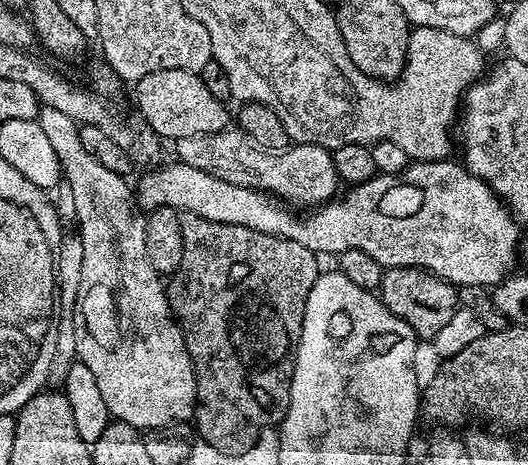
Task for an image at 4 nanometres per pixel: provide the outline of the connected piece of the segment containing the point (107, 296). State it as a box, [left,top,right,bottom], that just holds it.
[37,107,198,430]

